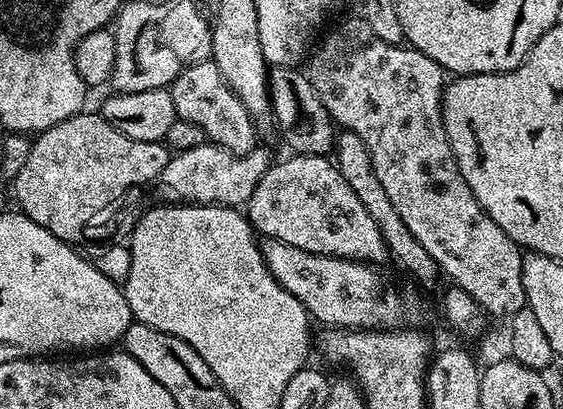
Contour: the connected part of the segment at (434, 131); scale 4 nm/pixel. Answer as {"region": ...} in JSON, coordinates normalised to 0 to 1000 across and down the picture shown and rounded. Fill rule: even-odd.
{"region":[[[641,44],[611,51],[595,78],[583,81],[579,100],[565,120],[561,117],[556,120],[547,147],[547,159],[551,156],[547,183],[561,230],[568,230],[568,249],[575,249],[575,259],[586,271],[586,284],[602,315],[631,323],[639,328],[639,337],[647,337],[647,357],[654,357],[654,377],[661,386],[661,416],[668,416],[668,435],[675,435],[675,455],[682,455],[682,467],[689,472],[696,504],[703,504],[703,523],[710,523],[710,533],[718,533],[718,553],[725,553],[725,562],[732,562],[732,582],[739,582],[739,592],[746,592],[746,601],[753,601],[753,611],[760,611],[760,621],[767,621],[780,658],[790,672],[794,665],[806,682],[801,687],[812,702],[822,704],[854,748],[858,765],[869,768],[872,775],[877,770],[893,773],[893,778],[904,778],[917,768],[920,758],[936,746],[931,680],[927,677],[931,616],[909,582],[902,582],[902,572],[895,572],[895,562],[888,562],[888,553],[881,553],[881,543],[874,543],[874,533],[867,533],[867,523],[856,511],[853,494],[845,494],[838,465],[831,465],[831,445],[824,445],[824,435],[810,406],[810,386],[803,377],[803,357],[796,347],[796,328],[789,318],[789,289],[785,286],[787,166],[774,152],[767,152],[767,142],[760,142],[760,132],[753,132],[746,122],[714,108],[691,108],[677,93],[668,93],[668,83],[661,83],[661,64],[654,64],[654,54]]]}

